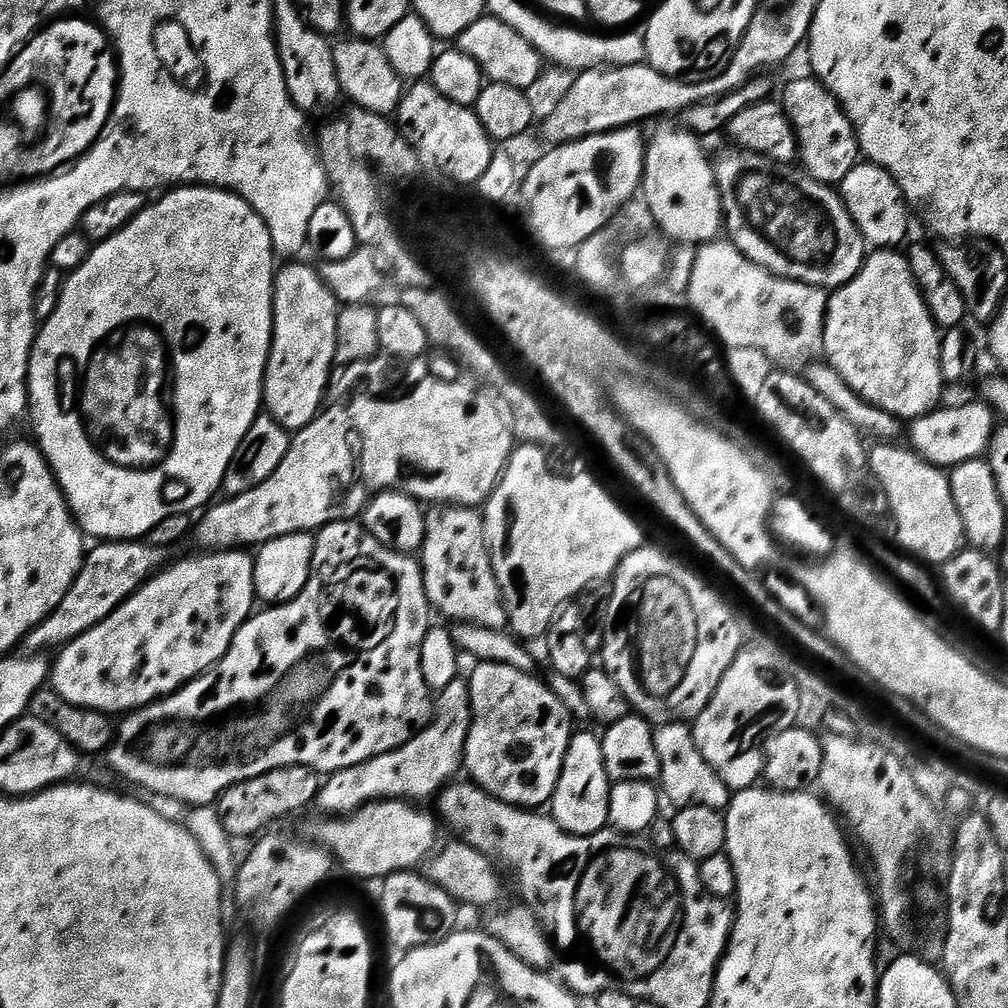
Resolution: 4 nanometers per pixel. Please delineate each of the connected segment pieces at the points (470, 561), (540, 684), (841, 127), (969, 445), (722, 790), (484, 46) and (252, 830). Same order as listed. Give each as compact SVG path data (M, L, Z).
M436 506L433 507L426 516L426 534L424 535L424 546L422 549L422 567L424 570L424 589L428 595L429 605L436 608L444 616L449 616L449 621L459 622L461 624L476 624L477 626L486 626L487 628L499 628L501 630L508 628L508 611L504 608L504 596L500 593L500 587L496 581L496 575L492 569L492 555L488 553L488 539L484 533L484 517L475 508L462 508L459 506Z
M477 663L472 676L467 677L472 703L472 725L468 741L464 747L463 767L468 768L476 787L485 788L492 796L515 804L517 808L539 809L539 804L547 805L556 793L560 771L566 758L566 750L574 735L574 717L558 702L558 698L548 689L543 679L535 680L535 675L514 670L505 664Z
M811 75L808 76L792 80L785 86L782 97L784 111L788 113L792 129L796 131L798 156L801 161L804 159L803 171L818 182L839 186L842 178L854 170L862 156L860 144L856 140L856 129L848 121L848 115L839 102L833 98L831 90Z
M956 404L953 408L941 406L935 412L919 416L911 421L906 440L913 452L937 468L951 470L957 464L979 460L987 453L992 436L998 427L998 417L987 404Z
M687 723L659 725L654 731L654 746L658 746L660 763L658 784L662 789L663 799L667 803L669 800L670 803L676 804L675 806L693 804L707 808L727 809L733 793L722 782L722 778L718 778L718 774L709 766L706 758L702 758L696 739L692 736L691 727Z
M491 14L481 16L469 28L462 30L454 44L459 52L478 62L478 66L491 83L532 90L540 76L542 58L536 53L534 46L530 46L530 42L526 42L526 38L518 34L518 30L506 26L506 22L497 20Z
M286 766L285 768L279 768L278 770L270 770L266 774L258 774L258 778L250 778L246 782L238 782L234 786L230 786L223 792L220 796L219 800L216 801L214 807L221 818L221 824L228 832L228 835L232 838L238 838L238 836L252 836L251 838L256 838L261 835L265 830L271 829L273 826L271 824L276 824L279 820L284 820L287 816L292 816L295 812L300 812L303 808L312 808L313 805L316 803L316 796L320 792L320 786L322 783L322 776L321 773L314 771L313 768L307 768L306 766Z

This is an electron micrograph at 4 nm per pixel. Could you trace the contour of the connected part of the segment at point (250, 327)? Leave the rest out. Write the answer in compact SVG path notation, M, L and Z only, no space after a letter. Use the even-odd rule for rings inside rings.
M176 186L165 191L161 196L164 197L154 201L153 204L152 201L145 203L143 210L126 227L118 230L110 238L99 241L89 251L88 257L82 262L82 266L78 266L72 272L67 273L60 289L58 306L54 310L54 314L50 314L50 318L39 325L28 363L28 412L30 413L30 420L32 416L33 426L36 427L35 443L43 452L44 457L48 459L48 464L52 468L53 474L56 475L56 480L60 483L64 496L68 499L68 507L71 508L81 532L89 537L97 536L95 539L100 542L136 542L151 534L154 526L158 526L158 522L166 522L166 518L170 518L174 514L182 514L183 512L192 514L195 513L195 508L201 507L200 509L203 509L205 506L211 505L214 500L212 495L223 489L226 470L230 470L246 434L250 434L254 422L262 414L264 375L268 365L268 355L272 349L272 299L276 293L276 273L278 271L278 257L272 247L270 230L264 219L243 198L232 192L225 192L222 188Z

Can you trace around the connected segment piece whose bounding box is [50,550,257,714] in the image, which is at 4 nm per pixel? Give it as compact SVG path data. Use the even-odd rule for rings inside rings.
M204 550L196 554L200 556L180 560L177 564L169 563L129 600L118 605L101 624L59 649L57 656L60 657L50 668L52 691L79 708L127 714L177 692L197 676L203 676L208 669L215 668L230 650L234 634L238 634L240 627L253 615L252 604L257 603L254 586L256 561L246 553L244 550Z

